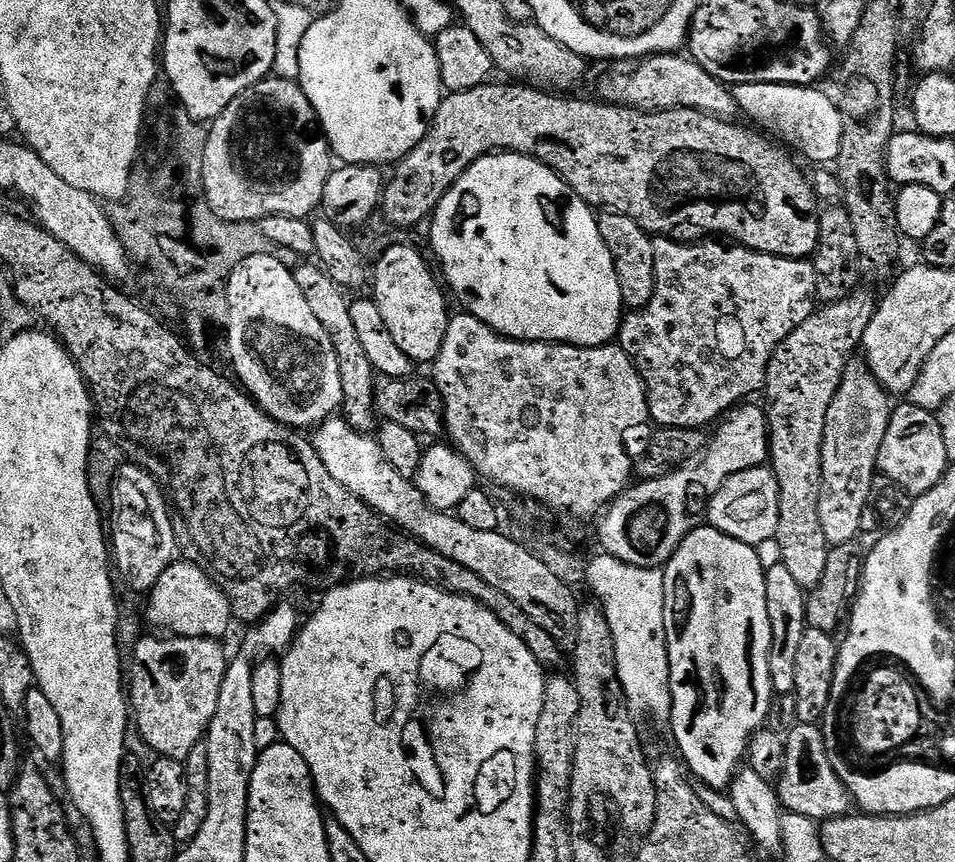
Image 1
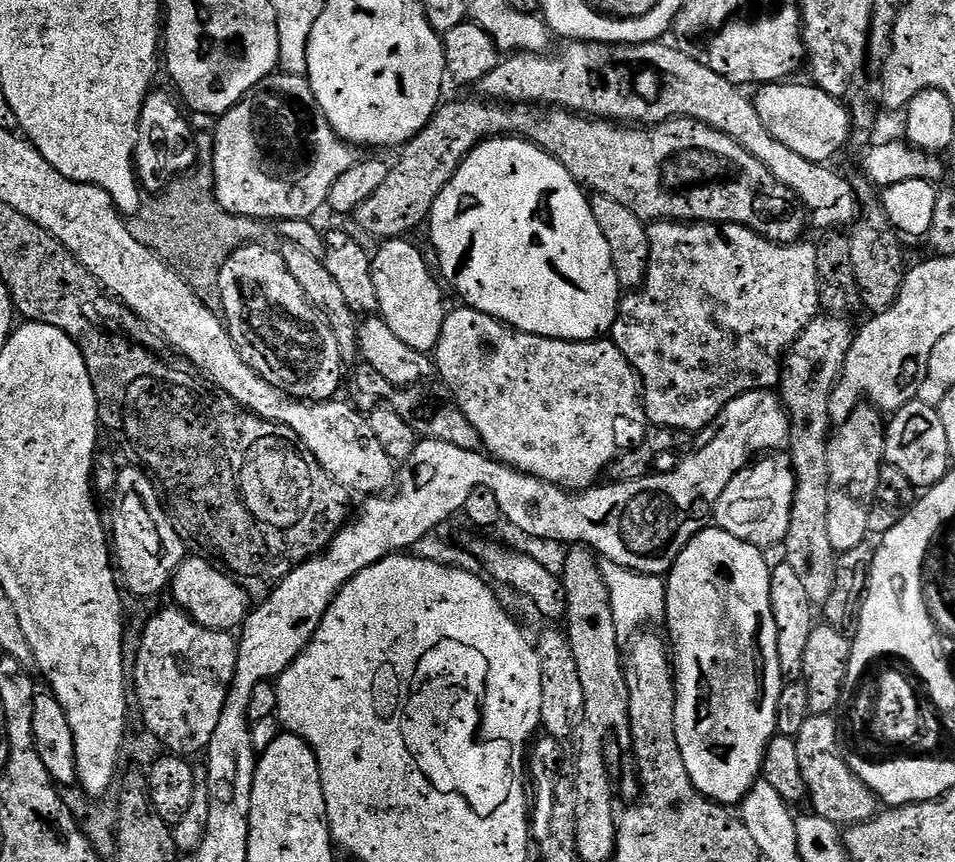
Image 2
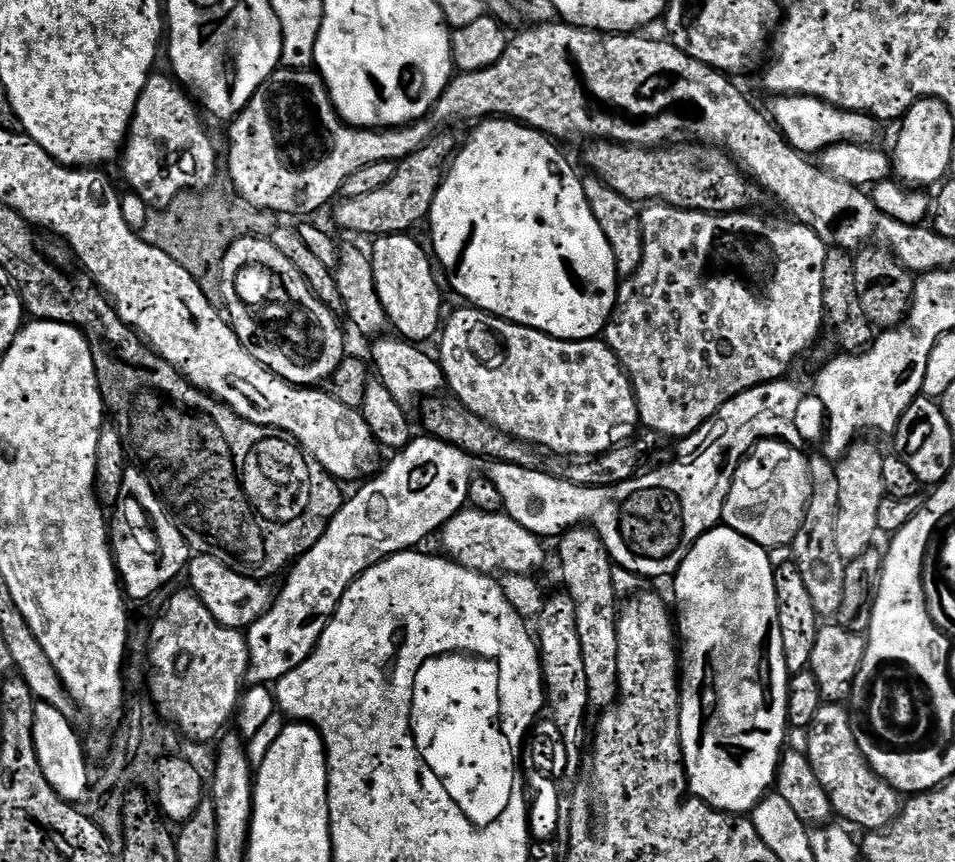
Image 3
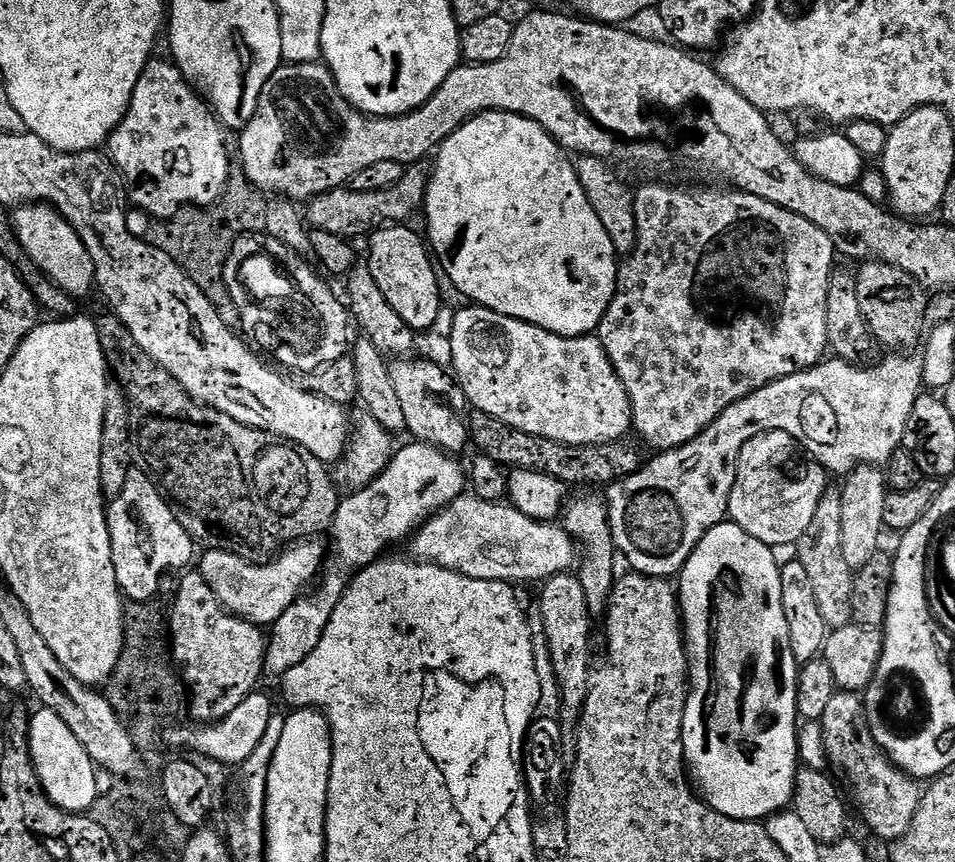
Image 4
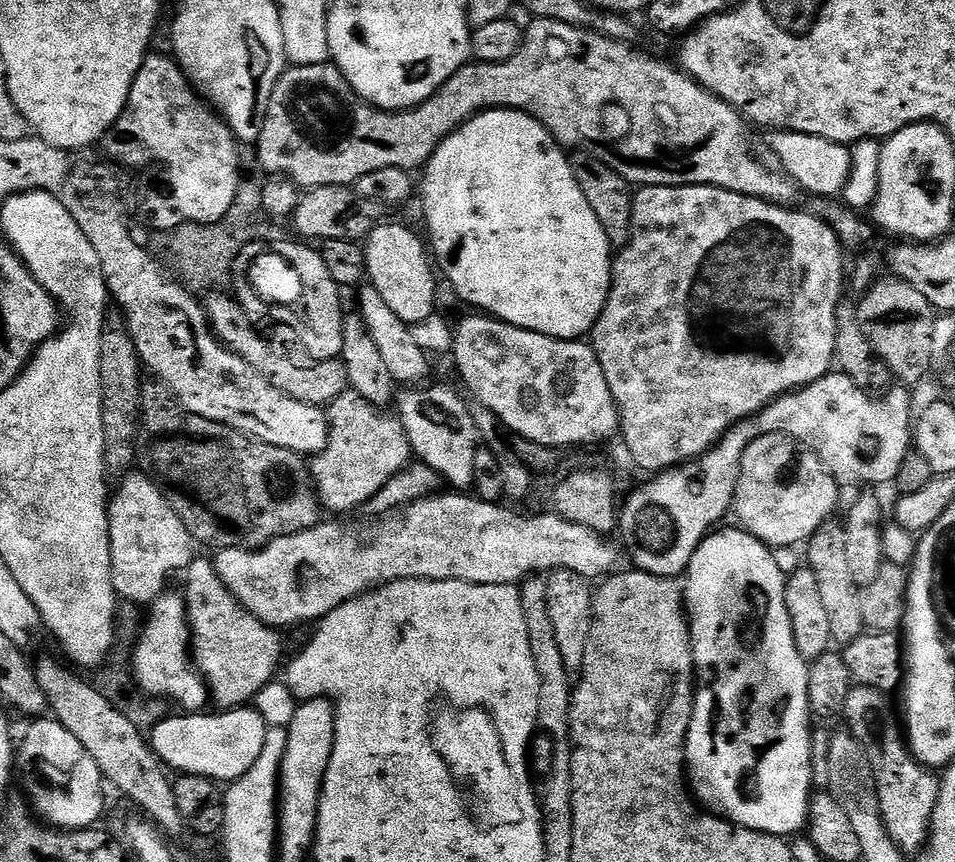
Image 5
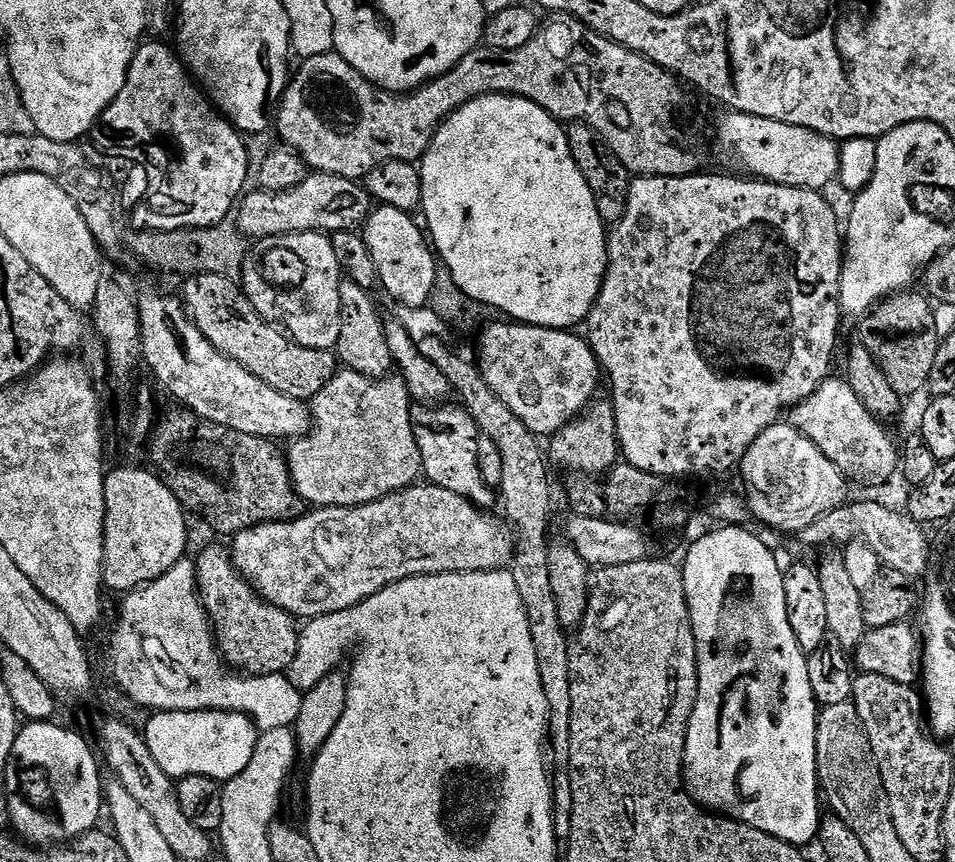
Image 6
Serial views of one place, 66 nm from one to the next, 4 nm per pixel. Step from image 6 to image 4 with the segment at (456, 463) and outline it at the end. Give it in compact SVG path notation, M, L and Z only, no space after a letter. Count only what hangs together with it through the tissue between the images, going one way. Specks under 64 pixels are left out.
M396 358L388 365L390 382L394 382L394 391L398 403L402 405L403 417L406 418L406 432L413 441L429 444L441 452L460 454L470 444L468 424L465 413L460 413L456 404L465 403L460 385L447 371L443 372L432 360L412 360Z

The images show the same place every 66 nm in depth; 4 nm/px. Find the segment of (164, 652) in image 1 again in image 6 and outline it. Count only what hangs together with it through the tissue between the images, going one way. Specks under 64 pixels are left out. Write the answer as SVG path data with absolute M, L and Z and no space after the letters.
M212 544L194 556L200 599L212 620L221 656L233 669L254 676L278 676L287 673L298 654L301 629L297 617L266 602L236 569L236 561L227 547Z

